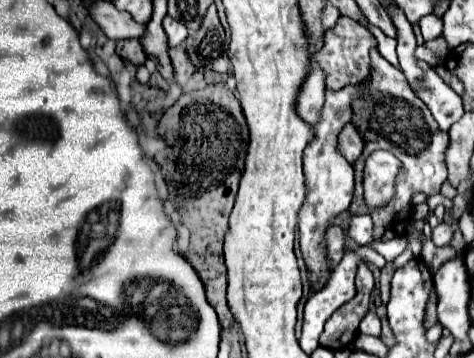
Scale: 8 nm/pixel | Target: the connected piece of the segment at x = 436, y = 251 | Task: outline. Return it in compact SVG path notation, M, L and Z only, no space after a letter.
M424 239L424 249L420 257L426 263L426 267L434 273L436 269L440 269L440 265L444 265L444 261L456 259L458 253L454 247L436 247L430 239Z

